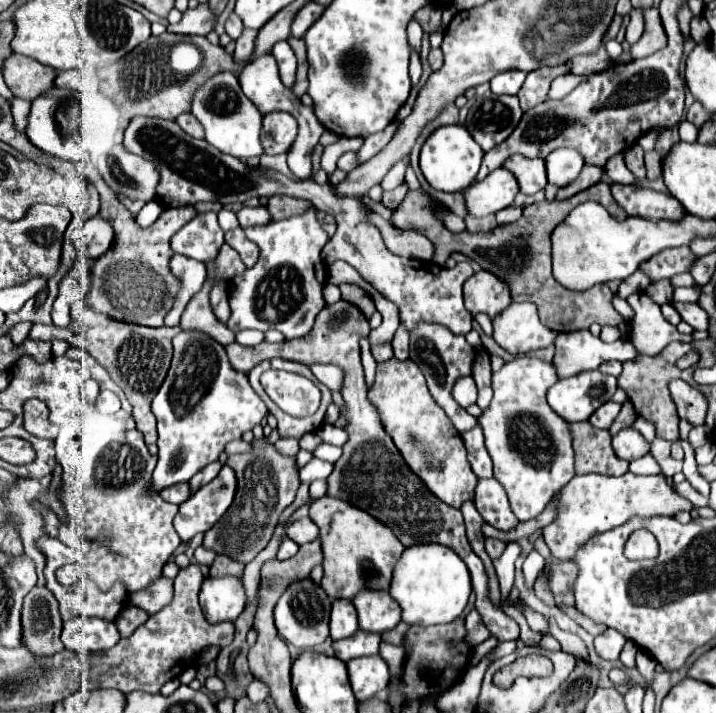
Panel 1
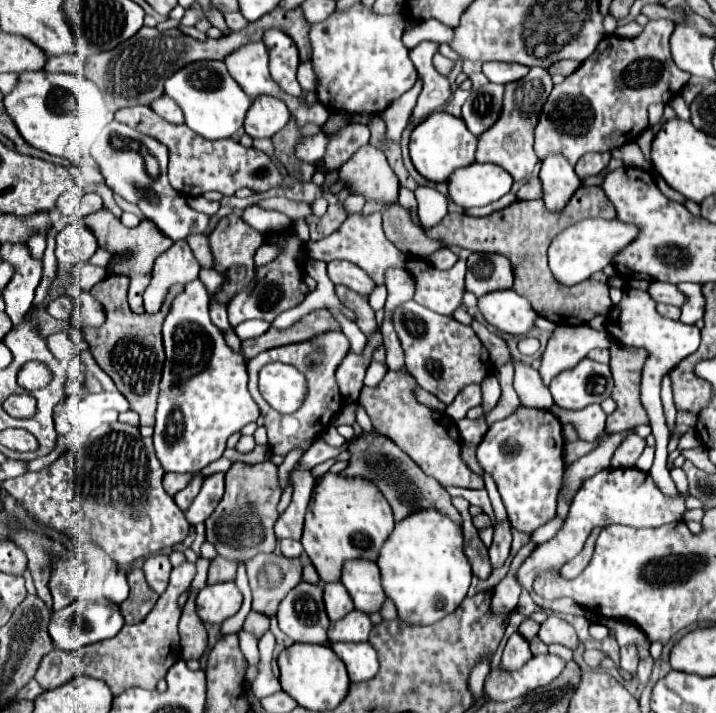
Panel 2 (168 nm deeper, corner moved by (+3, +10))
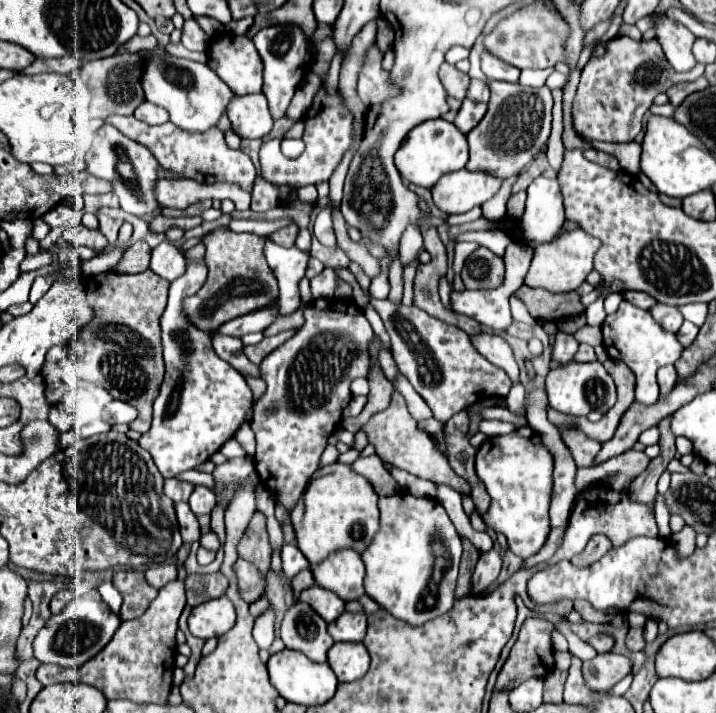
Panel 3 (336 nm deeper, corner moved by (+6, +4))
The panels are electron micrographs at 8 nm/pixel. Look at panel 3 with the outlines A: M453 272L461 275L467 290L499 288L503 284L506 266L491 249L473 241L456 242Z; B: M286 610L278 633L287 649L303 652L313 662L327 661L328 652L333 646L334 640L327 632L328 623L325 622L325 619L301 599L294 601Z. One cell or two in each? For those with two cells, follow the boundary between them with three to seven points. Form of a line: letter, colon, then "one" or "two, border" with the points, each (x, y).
A: two, border (479, 245), (464, 260), (461, 274)
B: one

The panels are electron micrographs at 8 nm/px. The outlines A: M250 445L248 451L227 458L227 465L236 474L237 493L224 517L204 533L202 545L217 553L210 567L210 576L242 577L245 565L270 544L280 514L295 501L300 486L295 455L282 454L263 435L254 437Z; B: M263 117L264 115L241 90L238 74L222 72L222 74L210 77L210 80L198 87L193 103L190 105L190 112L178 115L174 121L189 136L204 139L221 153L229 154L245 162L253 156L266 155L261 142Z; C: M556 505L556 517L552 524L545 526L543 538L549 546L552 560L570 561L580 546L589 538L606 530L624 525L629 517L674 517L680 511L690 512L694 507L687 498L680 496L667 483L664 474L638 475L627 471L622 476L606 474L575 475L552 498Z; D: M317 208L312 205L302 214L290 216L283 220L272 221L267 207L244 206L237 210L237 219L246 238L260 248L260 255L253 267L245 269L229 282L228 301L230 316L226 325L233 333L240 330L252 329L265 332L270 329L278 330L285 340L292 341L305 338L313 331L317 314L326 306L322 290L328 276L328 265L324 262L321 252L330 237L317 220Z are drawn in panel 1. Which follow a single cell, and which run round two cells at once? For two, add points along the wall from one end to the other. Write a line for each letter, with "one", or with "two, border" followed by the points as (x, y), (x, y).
A: two, border (217, 554), (228, 554), (244, 565)
B: two, border (189, 112), (200, 123), (204, 138)
C: one
D: two, border (272, 221), (257, 224), (242, 227)

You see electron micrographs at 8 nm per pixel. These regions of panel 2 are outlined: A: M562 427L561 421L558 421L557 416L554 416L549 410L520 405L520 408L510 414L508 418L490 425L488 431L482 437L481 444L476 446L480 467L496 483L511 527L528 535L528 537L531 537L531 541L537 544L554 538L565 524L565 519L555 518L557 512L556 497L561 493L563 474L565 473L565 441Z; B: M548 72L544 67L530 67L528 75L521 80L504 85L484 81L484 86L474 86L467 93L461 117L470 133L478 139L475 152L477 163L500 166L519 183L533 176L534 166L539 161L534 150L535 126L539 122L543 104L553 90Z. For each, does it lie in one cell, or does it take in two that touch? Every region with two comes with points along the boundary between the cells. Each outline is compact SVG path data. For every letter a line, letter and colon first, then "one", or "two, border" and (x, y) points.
A: two, border (554, 518), (542, 524), (531, 537)
B: two, border (503, 85), (500, 114), (490, 127), (477, 137)

